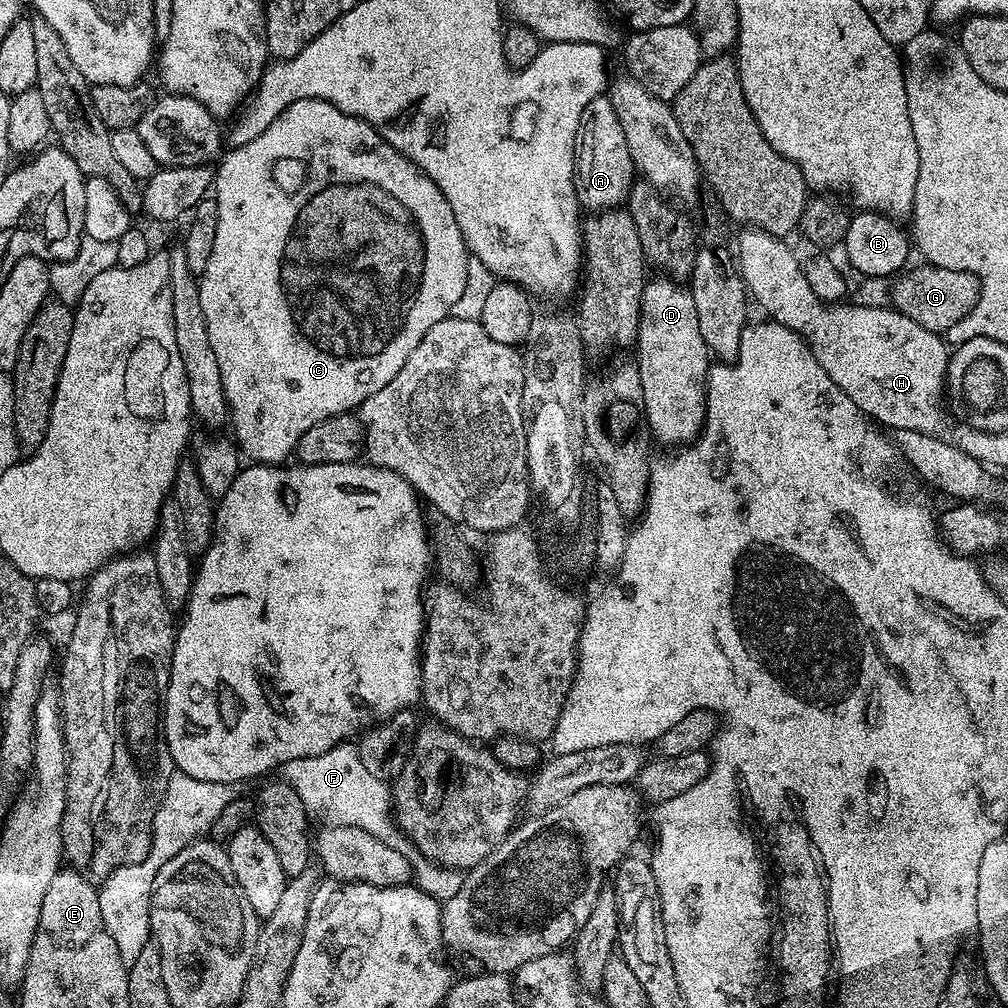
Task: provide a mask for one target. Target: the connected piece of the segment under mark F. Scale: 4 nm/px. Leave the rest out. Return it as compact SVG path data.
M345 742L326 754L286 762L282 766L282 776L296 791L298 798L302 798L309 813L325 812L337 824L358 826L360 830L366 830L366 834L374 834L378 842L394 846L394 850L403 856L408 856L414 848L396 823L391 787L387 783L384 785L377 773L362 766L360 750L355 743Z

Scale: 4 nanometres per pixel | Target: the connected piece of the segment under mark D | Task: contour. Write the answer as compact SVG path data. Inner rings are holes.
M667 278L649 279L644 286L642 294L642 310L640 311L640 325L638 326L638 338L634 345L634 359L636 365L640 367L640 377L642 378L642 398L644 399L644 419L648 422L648 431L653 437L656 436L664 444L676 444L672 446L687 446L699 437L704 430L704 417L706 410L706 390L708 389L708 370L710 367L710 353L706 342L702 338L702 329L698 326L698 310L694 306L694 298L691 291L683 283Z

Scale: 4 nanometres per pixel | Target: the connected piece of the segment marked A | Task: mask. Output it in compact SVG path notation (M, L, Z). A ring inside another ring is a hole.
M601 94L595 96L588 103L586 110L582 110L582 123L580 125L580 134L578 137L578 147L576 149L576 197L580 203L581 209L587 210L589 213L607 212L610 208L621 207L628 199L628 191L632 189L634 183L634 169L632 159L630 158L630 146L626 146L626 134L622 134L622 125L618 123L618 114L614 114L614 106L608 101L607 95Z

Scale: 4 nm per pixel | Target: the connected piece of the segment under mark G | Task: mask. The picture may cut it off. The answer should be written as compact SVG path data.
M923 267L916 268L913 272L905 271L895 281L897 284L892 288L891 303L896 311L914 318L914 322L926 326L926 330L944 334L954 322L961 321L966 314L977 307L980 299L980 280L972 273Z

